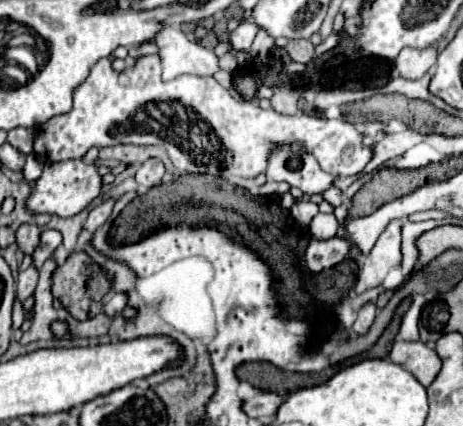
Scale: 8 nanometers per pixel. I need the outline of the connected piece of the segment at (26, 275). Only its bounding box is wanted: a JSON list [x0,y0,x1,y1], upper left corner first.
[17,265,39,301]

